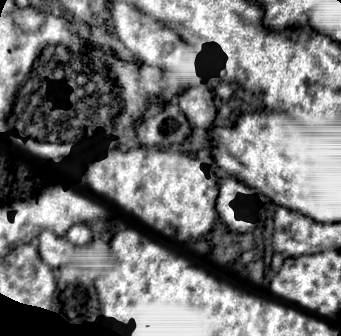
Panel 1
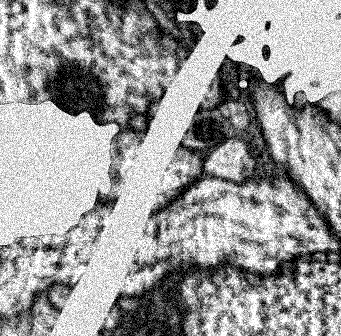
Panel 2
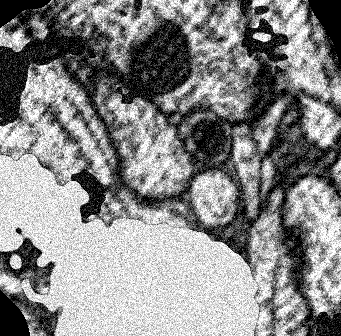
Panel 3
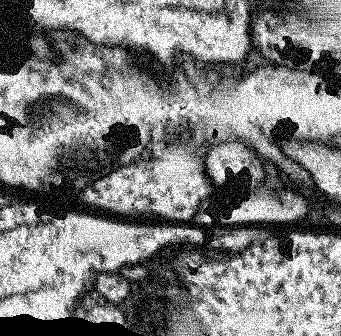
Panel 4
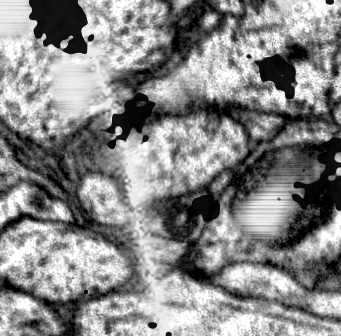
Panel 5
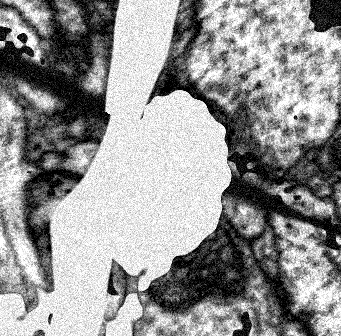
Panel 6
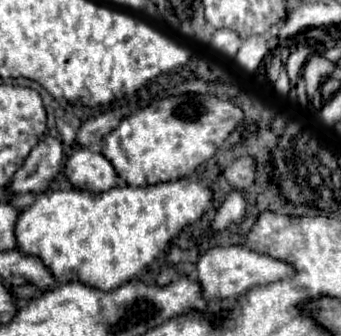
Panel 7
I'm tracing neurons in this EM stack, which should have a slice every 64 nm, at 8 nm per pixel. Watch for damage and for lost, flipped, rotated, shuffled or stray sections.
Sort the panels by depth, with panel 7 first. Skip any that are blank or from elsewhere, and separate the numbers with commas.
7, 1, 5, 6, 4, 3, 2

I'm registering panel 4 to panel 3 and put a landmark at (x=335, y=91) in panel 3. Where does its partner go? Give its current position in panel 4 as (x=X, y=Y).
(x=193, y=0)

